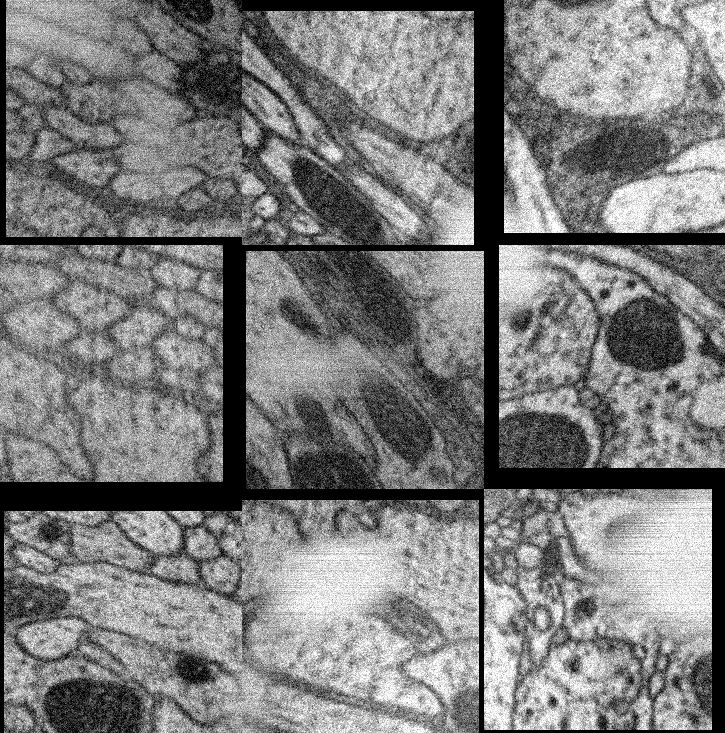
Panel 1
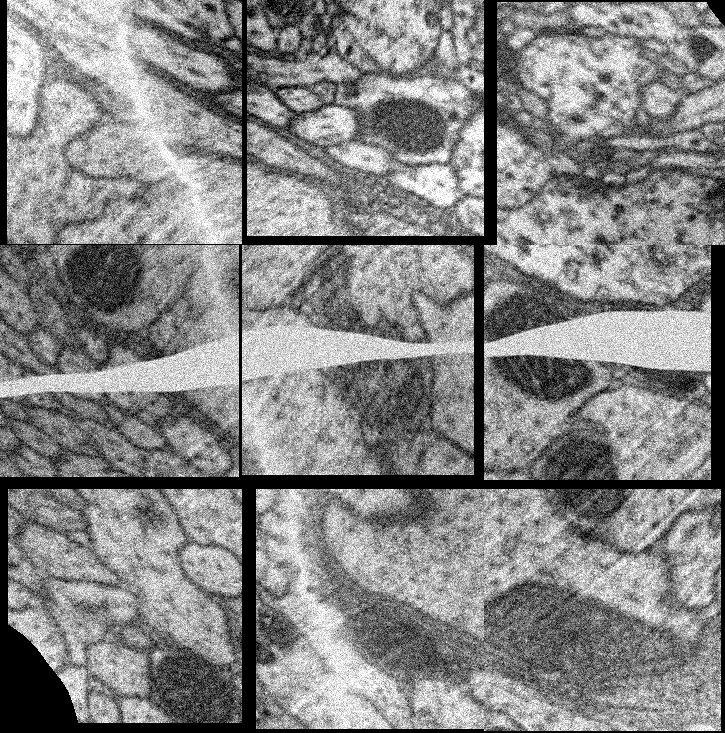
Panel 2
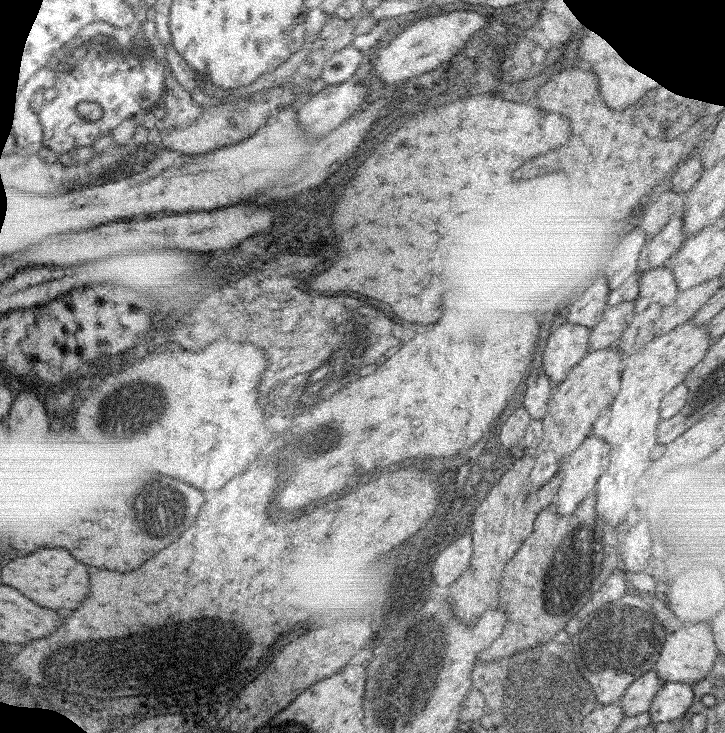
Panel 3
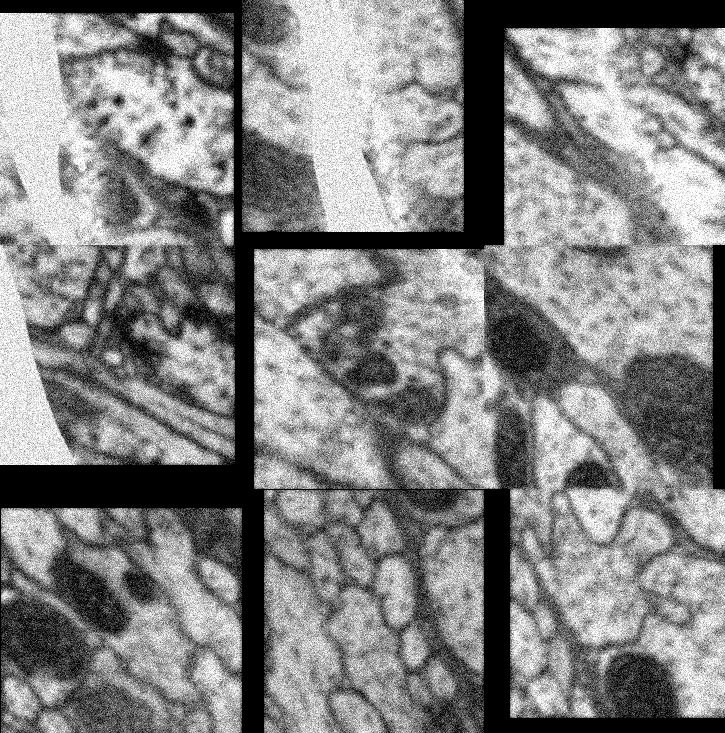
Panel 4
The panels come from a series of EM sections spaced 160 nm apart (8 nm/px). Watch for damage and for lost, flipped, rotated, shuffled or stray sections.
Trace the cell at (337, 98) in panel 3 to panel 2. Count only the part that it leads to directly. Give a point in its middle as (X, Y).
(301, 100)

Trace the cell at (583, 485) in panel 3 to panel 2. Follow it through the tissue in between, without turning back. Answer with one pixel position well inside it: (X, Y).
(214, 569)

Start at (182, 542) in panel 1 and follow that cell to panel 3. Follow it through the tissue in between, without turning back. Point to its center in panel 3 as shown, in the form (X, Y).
(686, 658)

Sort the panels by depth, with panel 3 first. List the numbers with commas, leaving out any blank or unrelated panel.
3, 4, 2, 1

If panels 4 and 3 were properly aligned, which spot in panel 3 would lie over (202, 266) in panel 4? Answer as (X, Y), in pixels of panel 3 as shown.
(83, 16)

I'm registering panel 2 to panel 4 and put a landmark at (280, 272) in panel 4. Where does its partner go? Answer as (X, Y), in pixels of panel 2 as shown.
(272, 251)

